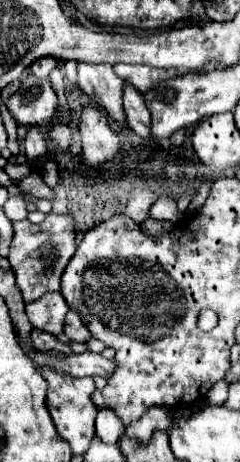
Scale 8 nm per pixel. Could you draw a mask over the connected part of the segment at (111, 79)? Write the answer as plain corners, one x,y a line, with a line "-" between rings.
79,63
77,67
77,87
91,97
95,105
107,111
107,115
119,123
123,135
133,131
127,127
127,115
123,109
123,87
125,83
113,73
113,67
107,63
89,65

